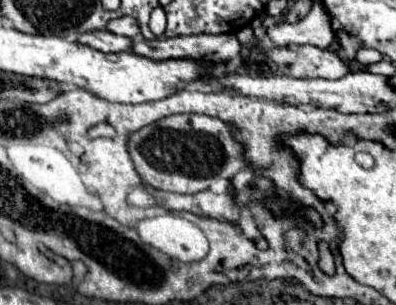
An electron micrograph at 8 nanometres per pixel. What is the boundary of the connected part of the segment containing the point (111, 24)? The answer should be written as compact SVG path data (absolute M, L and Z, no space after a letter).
M116 17L106 23L106 31L116 33L116 35L124 35L124 37L136 37L140 33L140 27L134 17Z

